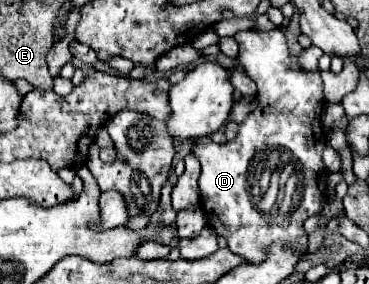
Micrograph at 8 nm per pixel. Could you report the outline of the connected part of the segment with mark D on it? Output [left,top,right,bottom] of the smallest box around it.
[191,29,327,263]

